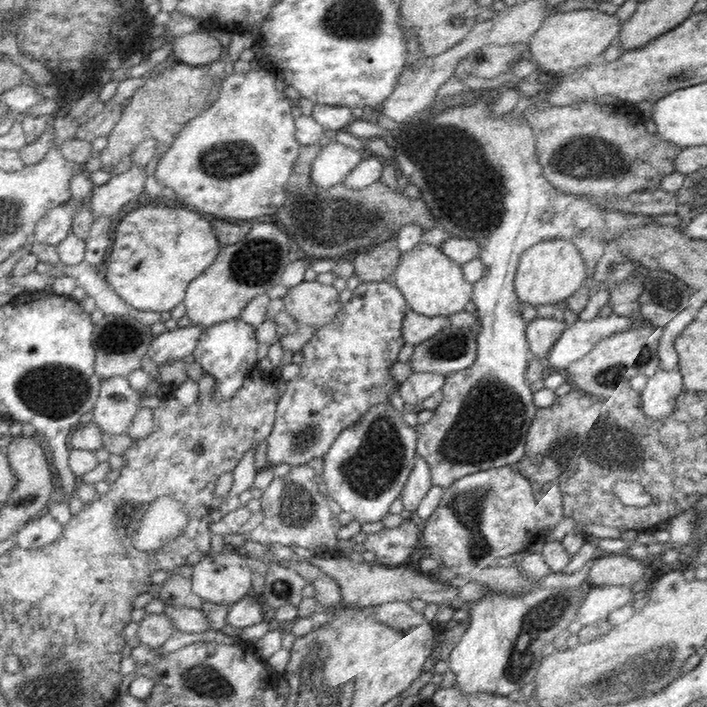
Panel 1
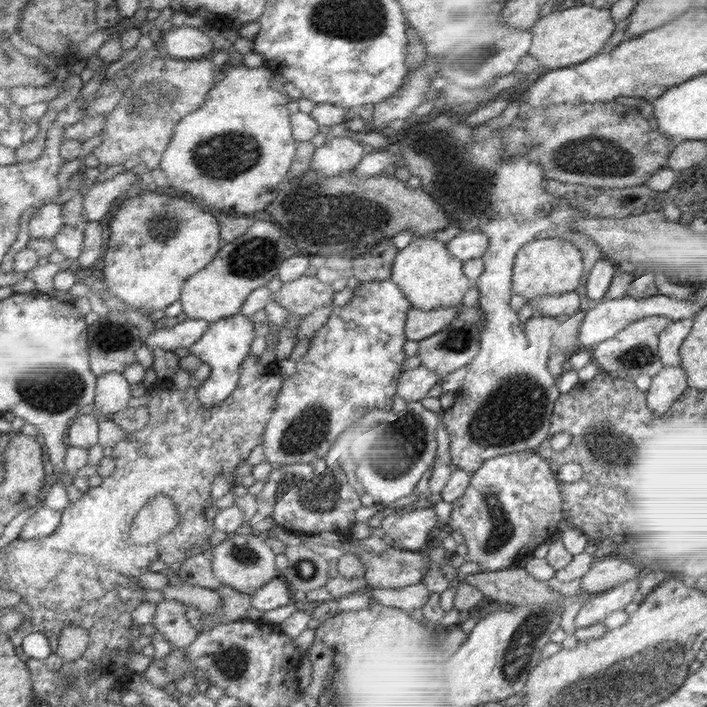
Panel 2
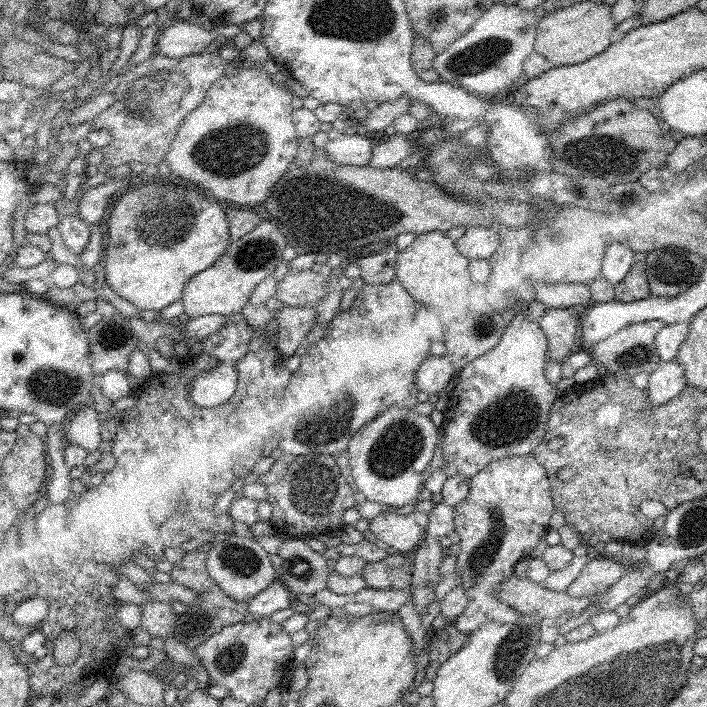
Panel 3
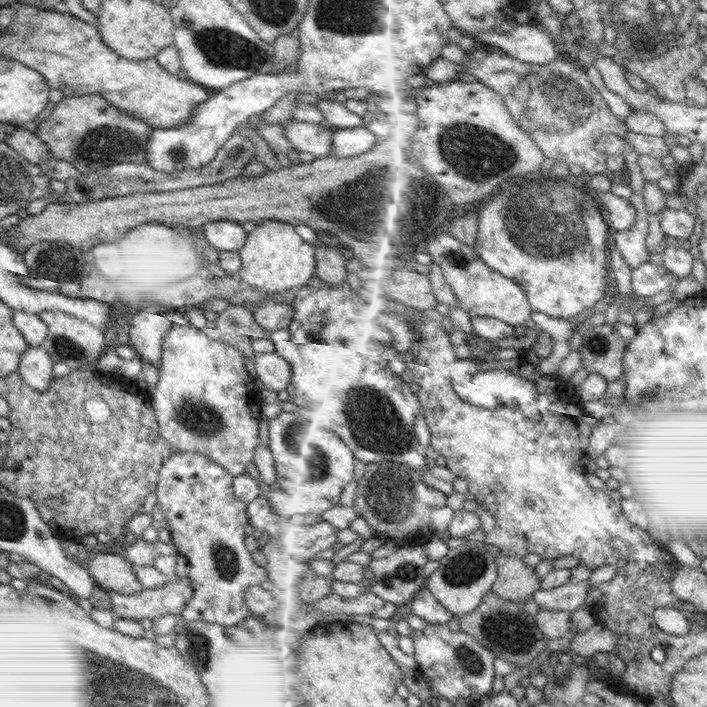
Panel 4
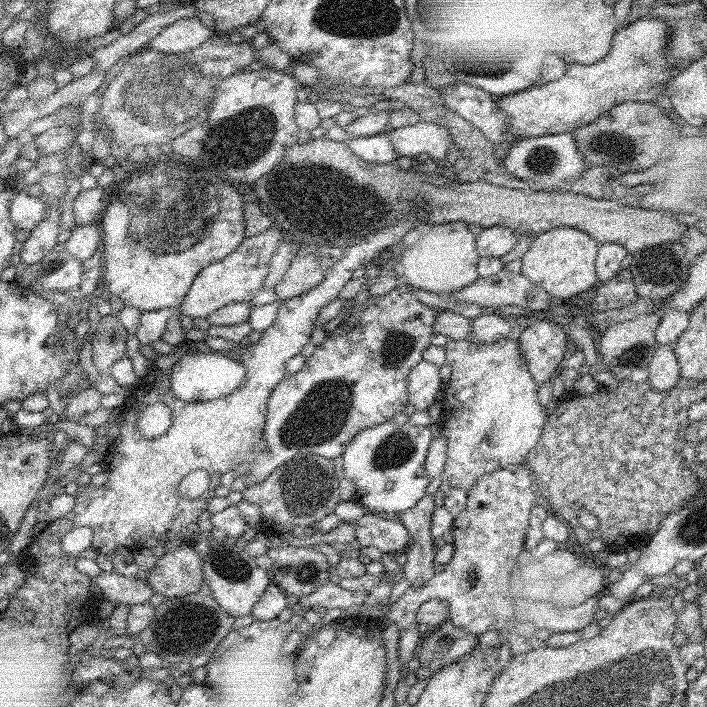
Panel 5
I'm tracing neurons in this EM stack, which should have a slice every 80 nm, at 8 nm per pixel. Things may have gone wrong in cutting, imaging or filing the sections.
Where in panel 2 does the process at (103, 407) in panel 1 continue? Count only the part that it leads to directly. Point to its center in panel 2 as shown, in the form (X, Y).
(112, 392)

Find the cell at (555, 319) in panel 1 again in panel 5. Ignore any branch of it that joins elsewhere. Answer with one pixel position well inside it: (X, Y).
(543, 342)

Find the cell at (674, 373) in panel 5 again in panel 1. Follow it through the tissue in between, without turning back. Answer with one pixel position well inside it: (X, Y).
(657, 399)

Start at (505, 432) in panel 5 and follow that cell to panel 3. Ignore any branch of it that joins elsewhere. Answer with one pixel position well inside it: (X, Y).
(499, 408)

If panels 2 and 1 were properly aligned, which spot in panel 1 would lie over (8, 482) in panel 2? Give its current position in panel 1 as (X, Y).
(10, 485)

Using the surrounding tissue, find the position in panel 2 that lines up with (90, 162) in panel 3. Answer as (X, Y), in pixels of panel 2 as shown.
(86, 165)

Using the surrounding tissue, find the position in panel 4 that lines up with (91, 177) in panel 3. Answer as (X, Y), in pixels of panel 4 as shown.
(616, 183)

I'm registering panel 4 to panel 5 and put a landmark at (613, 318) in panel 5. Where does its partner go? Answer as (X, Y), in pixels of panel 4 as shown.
(84, 308)

